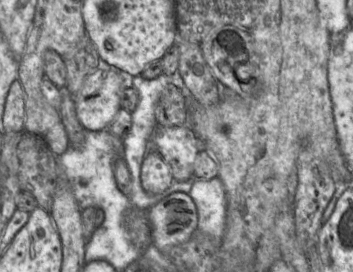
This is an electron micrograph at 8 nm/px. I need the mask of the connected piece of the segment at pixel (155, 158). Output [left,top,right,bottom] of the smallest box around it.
[140,150,174,194]

